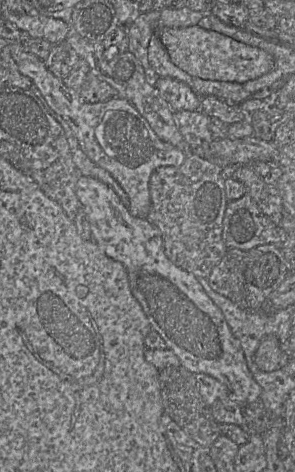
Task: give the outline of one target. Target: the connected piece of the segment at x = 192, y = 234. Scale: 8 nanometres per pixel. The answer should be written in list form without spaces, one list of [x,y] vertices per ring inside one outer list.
[[[187,155],[179,167],[158,167],[151,175],[149,186],[151,208],[146,219],[161,231],[166,256],[178,267],[209,281],[213,268],[229,249],[223,239],[223,220],[229,202],[225,192],[225,169],[197,155]]]

